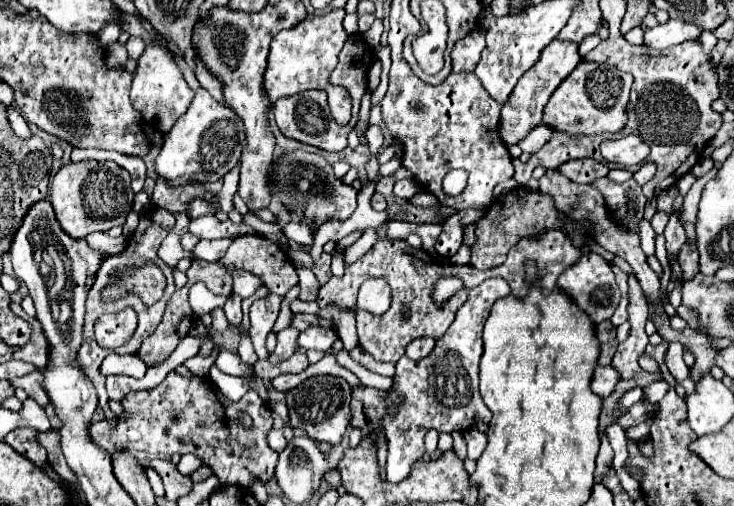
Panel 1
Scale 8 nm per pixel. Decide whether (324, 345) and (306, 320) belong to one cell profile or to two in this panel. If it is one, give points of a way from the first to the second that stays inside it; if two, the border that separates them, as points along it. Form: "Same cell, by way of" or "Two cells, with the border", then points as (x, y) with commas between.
Two cells, with the border (300, 331), (306, 330), (307, 328), (309, 328), (309, 326), (312, 325), (321, 325), (325, 328), (334, 329)

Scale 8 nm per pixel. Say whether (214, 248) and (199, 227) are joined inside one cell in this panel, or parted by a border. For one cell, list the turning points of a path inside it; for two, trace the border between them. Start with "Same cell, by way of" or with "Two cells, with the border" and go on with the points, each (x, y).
Two cells, with the border (200, 239), (214, 240), (224, 237), (238, 236)

